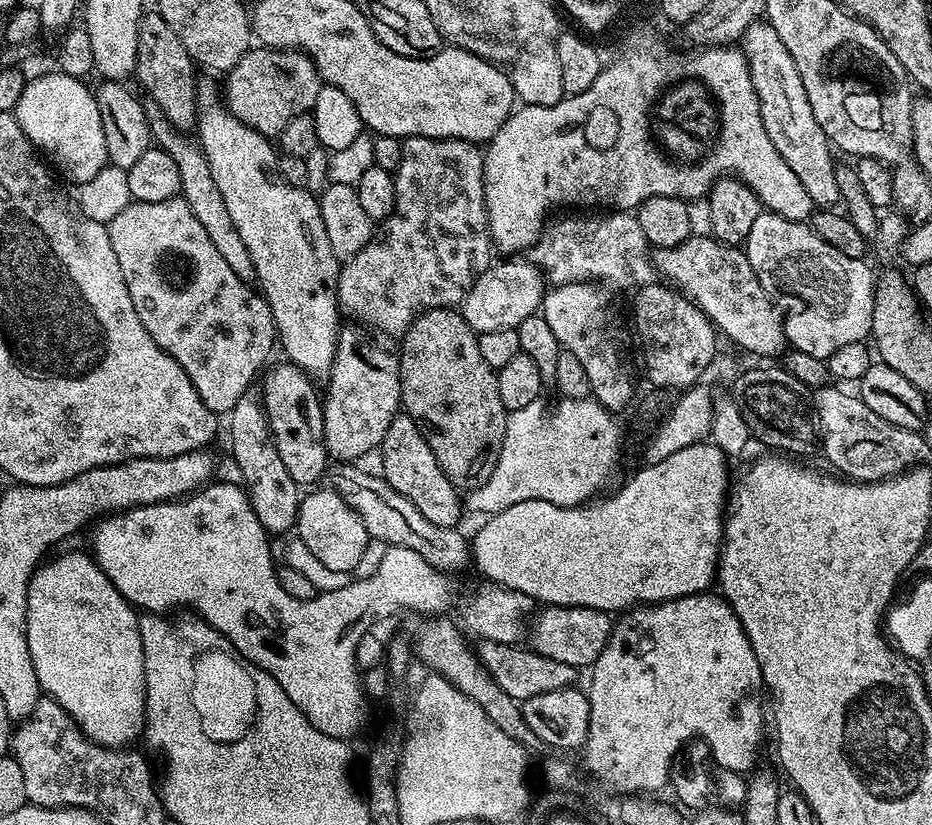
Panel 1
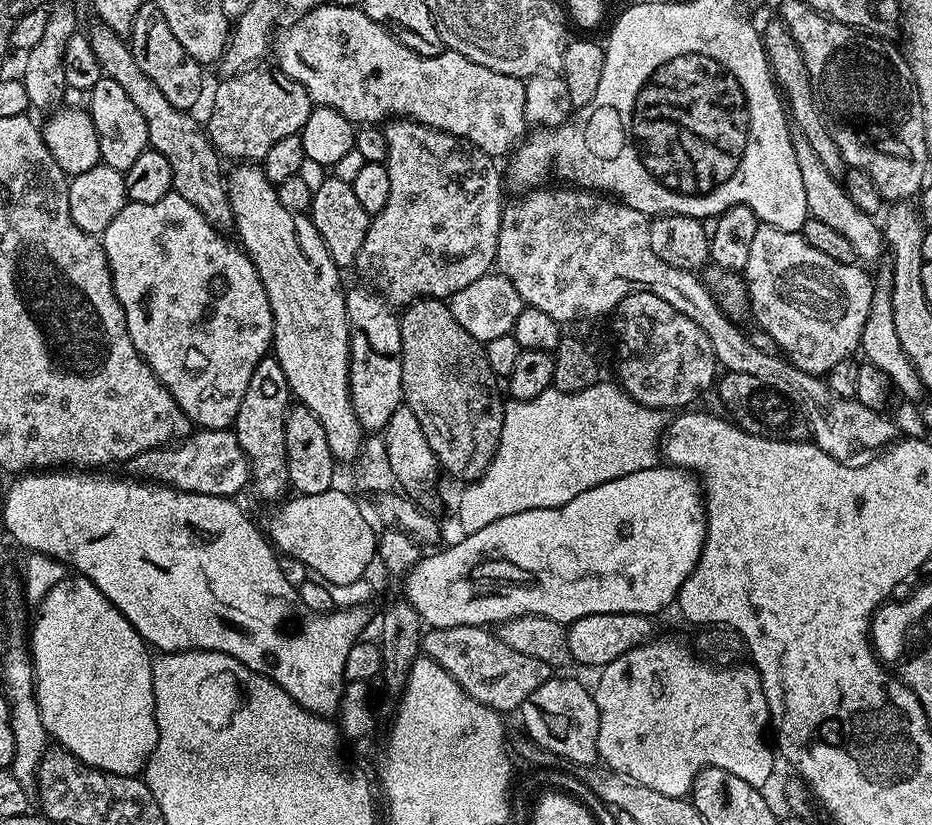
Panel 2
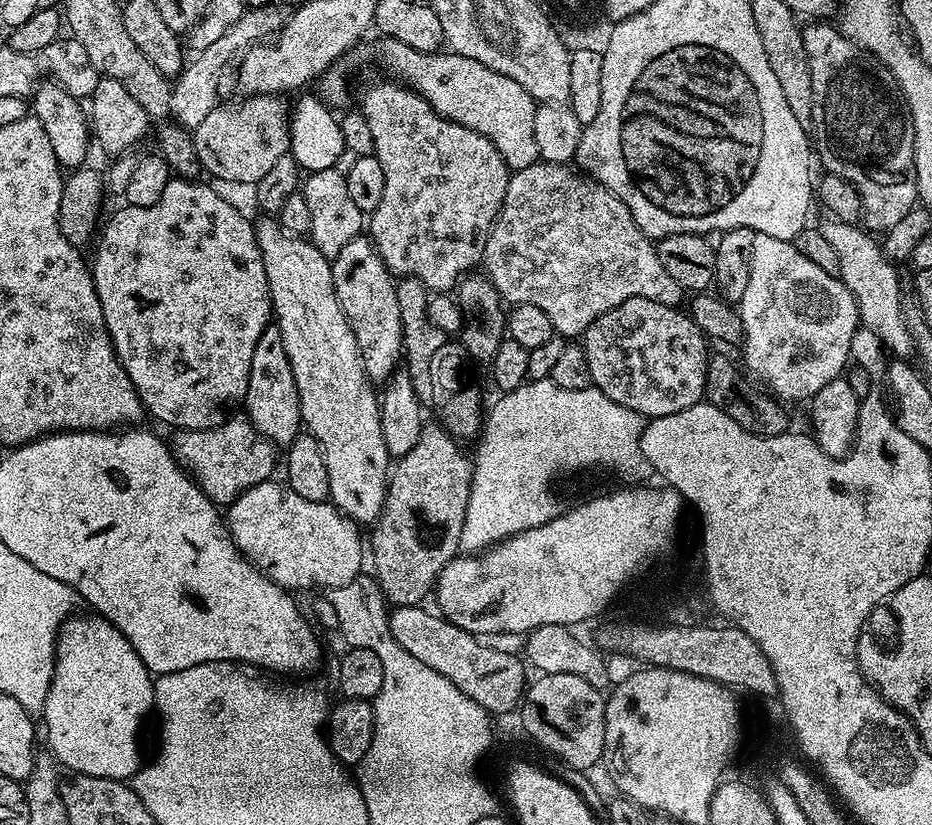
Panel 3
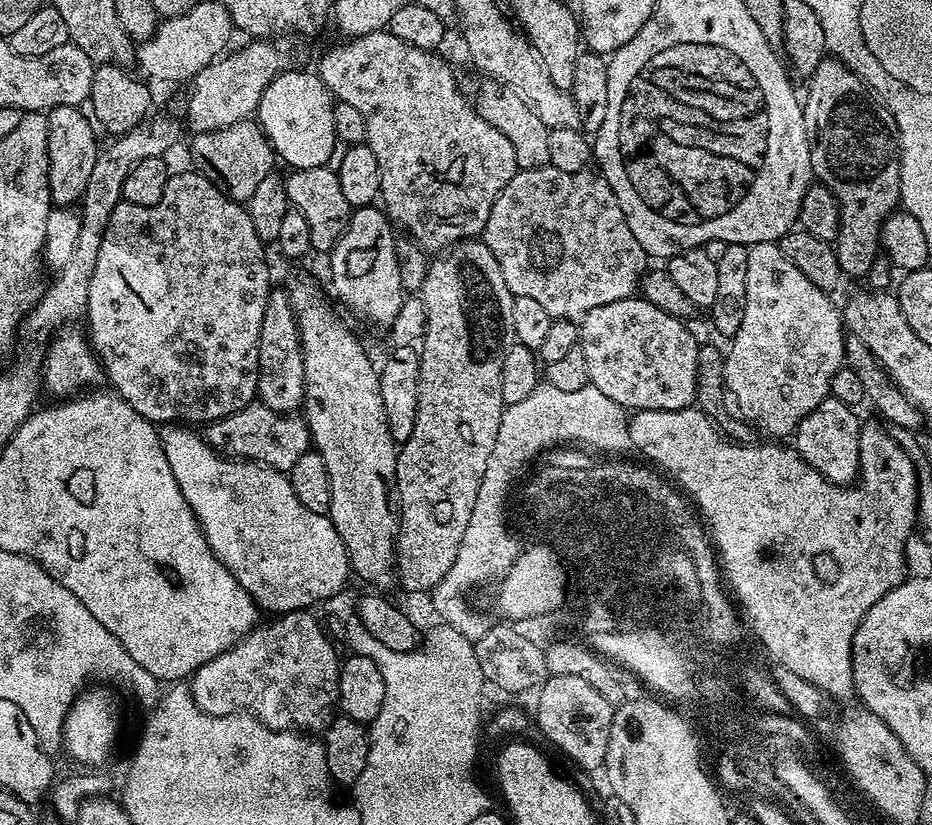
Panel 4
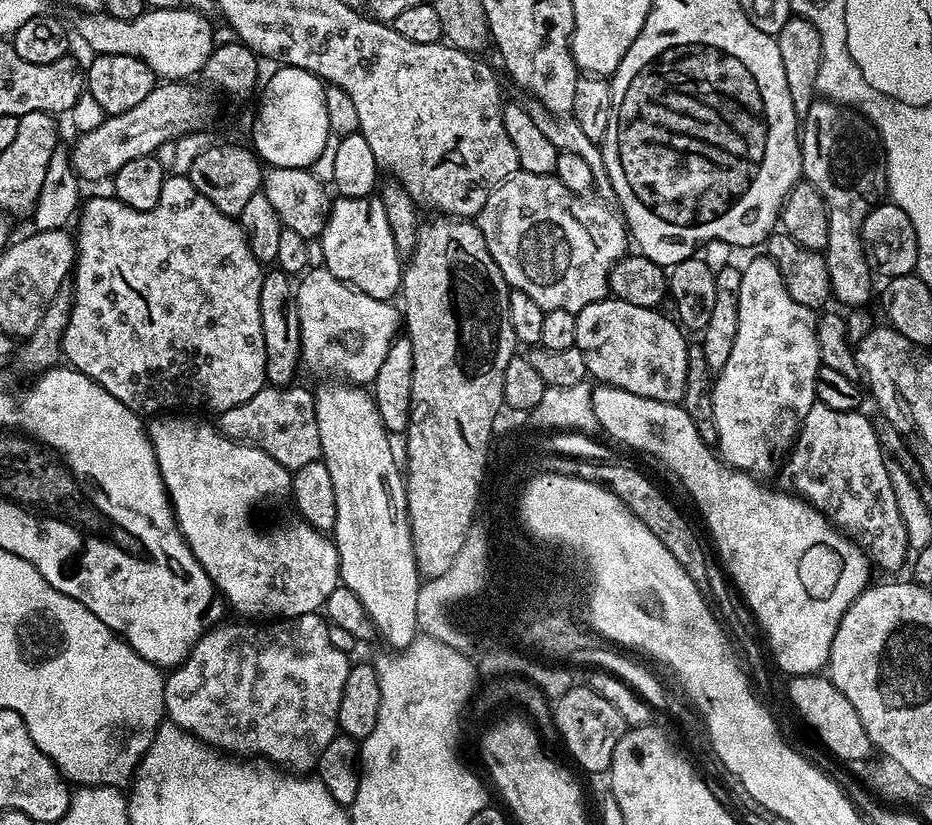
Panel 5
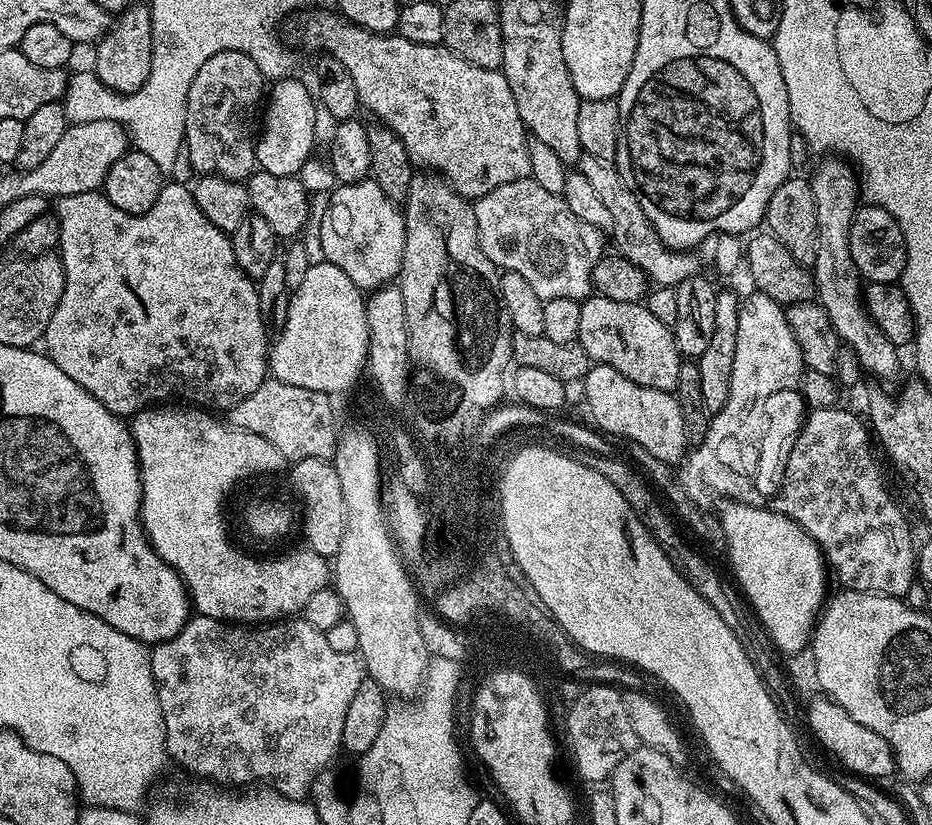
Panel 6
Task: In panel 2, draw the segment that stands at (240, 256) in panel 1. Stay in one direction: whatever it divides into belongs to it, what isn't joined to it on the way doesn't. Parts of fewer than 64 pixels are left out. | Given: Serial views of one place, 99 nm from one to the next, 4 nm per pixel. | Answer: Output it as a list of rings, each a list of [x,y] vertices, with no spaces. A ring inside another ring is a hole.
[[[93,23],[92,32],[87,33],[90,46],[94,46],[94,58],[98,58],[100,70],[103,75],[114,78],[122,90],[138,106],[142,118],[146,118],[146,130],[151,151],[162,154],[166,162],[170,162],[172,171],[172,191],[178,193],[190,206],[198,206],[202,218],[210,222],[217,230],[231,229],[234,221],[232,218],[232,204],[228,201],[228,184],[226,183],[225,169],[220,169],[222,157],[215,146],[208,140],[207,131],[192,117],[191,111],[183,112],[170,106],[169,100],[150,82],[150,78],[134,62],[129,41],[119,36],[106,25]]]

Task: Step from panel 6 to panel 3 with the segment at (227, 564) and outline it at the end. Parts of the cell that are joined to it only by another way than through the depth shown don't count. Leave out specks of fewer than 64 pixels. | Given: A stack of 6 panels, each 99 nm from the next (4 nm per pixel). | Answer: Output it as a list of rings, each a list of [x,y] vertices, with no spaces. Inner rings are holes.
[[[275,479],[265,480],[263,484],[247,488],[240,497],[226,508],[226,523],[228,525],[228,535],[232,537],[232,541],[236,544],[236,549],[242,553],[245,558],[252,561],[255,568],[259,568],[261,572],[265,572],[274,583],[278,586],[289,590],[297,590],[296,588],[320,588],[316,590],[331,590],[338,586],[346,586],[346,582],[350,582],[355,576],[361,575],[363,566],[366,564],[366,544],[360,541],[361,529],[355,520],[352,520],[344,513],[336,509],[336,505],[331,502],[319,500],[318,502],[310,502],[306,498],[302,498],[298,494],[294,494],[294,490],[289,488],[287,483],[280,482],[276,484]]]

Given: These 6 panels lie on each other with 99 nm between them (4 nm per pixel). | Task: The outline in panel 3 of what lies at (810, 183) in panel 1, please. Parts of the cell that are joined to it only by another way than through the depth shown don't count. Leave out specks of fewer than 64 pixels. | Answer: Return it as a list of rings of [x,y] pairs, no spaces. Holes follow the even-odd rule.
[[[824,218],[824,221],[819,221],[818,227],[829,240],[830,247],[838,253],[838,275],[850,294],[854,294],[861,325],[872,330],[893,357],[911,357],[914,352],[912,335],[908,321],[904,319],[906,301],[900,297],[900,278],[896,274],[898,268],[884,256],[881,241],[860,224],[847,224],[835,218]]]

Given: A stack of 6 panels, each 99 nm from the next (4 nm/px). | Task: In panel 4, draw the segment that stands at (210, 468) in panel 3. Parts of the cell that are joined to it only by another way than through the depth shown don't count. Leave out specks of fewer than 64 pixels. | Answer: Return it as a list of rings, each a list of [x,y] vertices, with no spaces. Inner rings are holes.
[[[253,402],[242,410],[230,414],[221,420],[211,421],[203,429],[202,435],[215,452],[229,458],[252,460],[256,464],[265,464],[285,474],[292,471],[294,462],[302,458],[313,447],[312,431],[308,422],[300,414],[275,412],[270,406]]]

